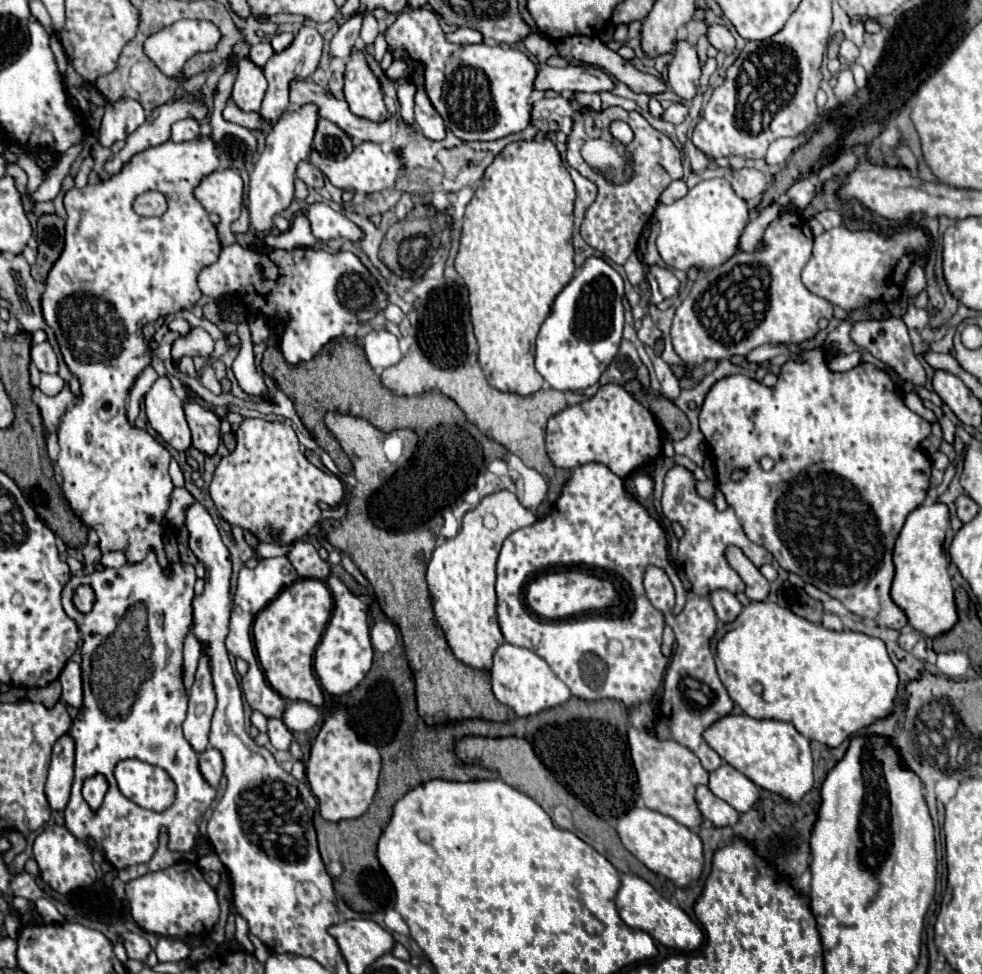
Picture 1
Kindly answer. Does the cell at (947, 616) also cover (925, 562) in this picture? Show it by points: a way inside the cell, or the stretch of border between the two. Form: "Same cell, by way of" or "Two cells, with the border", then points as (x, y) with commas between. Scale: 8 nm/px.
Same cell, by way of (920, 592)

